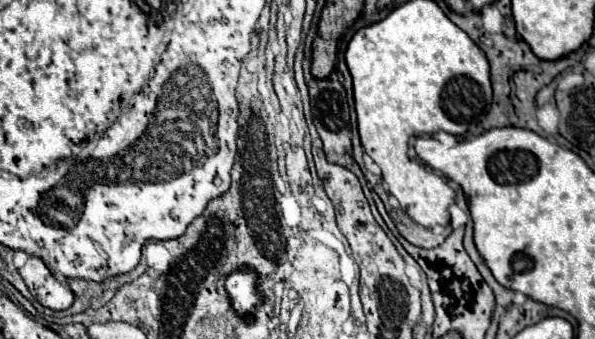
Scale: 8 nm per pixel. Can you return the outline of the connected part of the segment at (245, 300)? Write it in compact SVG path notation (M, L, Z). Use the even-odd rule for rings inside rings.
M242 269L226 279L226 291L230 293L232 307L244 317L250 315L252 309L260 303L260 297L256 293L256 273L252 269Z

